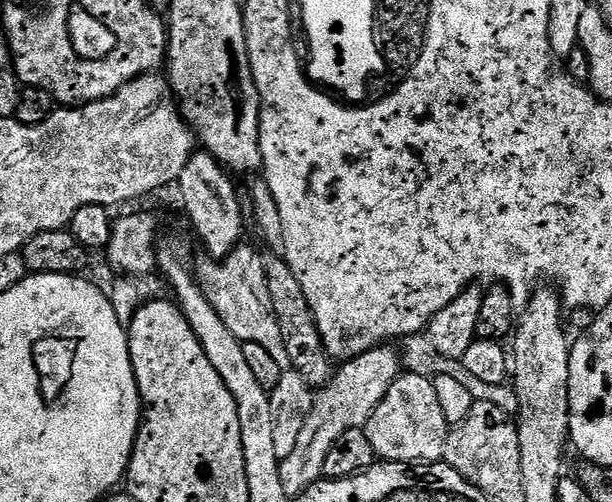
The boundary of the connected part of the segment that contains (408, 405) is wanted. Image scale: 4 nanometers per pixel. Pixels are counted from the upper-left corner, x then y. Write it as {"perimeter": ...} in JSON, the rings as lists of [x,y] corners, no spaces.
{"perimeter":[[[409,372],[399,374],[384,400],[376,404],[376,412],[372,412],[364,429],[375,455],[383,462],[429,464],[443,461],[448,425],[429,377]]]}

